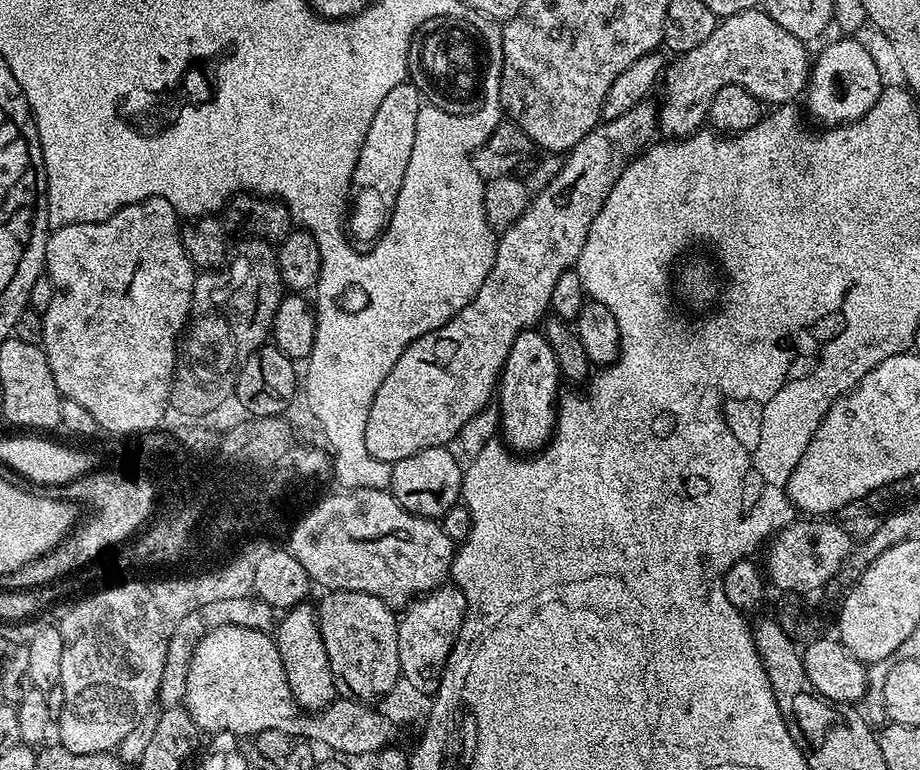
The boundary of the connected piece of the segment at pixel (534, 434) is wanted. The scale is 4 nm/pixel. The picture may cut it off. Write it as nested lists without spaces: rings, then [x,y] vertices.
[[[527,328],[518,334],[518,338],[514,338],[514,346],[510,346],[510,354],[498,381],[498,415],[502,425],[502,440],[513,453],[535,453],[551,440],[556,427],[556,391],[560,384],[560,367],[543,331]]]

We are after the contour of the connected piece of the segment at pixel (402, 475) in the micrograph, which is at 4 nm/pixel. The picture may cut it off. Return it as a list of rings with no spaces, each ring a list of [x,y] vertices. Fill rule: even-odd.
[[[448,446],[418,450],[418,454],[410,454],[410,458],[402,458],[391,465],[392,477],[388,488],[406,511],[425,518],[443,518],[462,496],[464,473],[459,462],[457,453]]]

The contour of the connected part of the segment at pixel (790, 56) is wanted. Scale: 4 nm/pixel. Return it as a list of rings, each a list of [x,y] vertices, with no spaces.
[[[759,7],[751,8],[750,10],[742,10],[738,14],[730,14],[729,16],[723,17],[717,23],[714,34],[710,34],[710,38],[706,38],[706,42],[701,42],[699,46],[694,46],[694,50],[689,52],[679,53],[675,57],[676,60],[667,65],[666,71],[662,76],[662,88],[664,84],[664,101],[659,101],[658,104],[658,128],[663,135],[668,138],[683,138],[685,136],[692,135],[693,132],[699,132],[705,127],[708,118],[708,107],[710,102],[714,98],[714,94],[718,94],[718,90],[722,90],[722,86],[742,86],[746,90],[750,90],[750,94],[754,94],[760,99],[765,105],[768,106],[779,106],[795,101],[796,95],[803,93],[808,86],[808,78],[810,75],[810,56],[808,60],[808,48],[809,45],[803,40],[794,38],[794,34],[790,34],[790,30],[782,30],[782,26],[778,26],[778,22],[774,22],[774,18],[770,18],[761,10]]]

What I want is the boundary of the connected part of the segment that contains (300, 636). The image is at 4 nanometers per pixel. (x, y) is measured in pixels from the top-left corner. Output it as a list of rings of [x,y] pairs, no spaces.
[[[305,602],[287,609],[281,615],[284,617],[281,620],[279,617],[275,625],[274,639],[282,658],[282,666],[286,670],[286,678],[292,687],[292,697],[301,708],[314,713],[331,704],[337,699],[338,693],[334,674],[330,670],[330,658],[326,658],[326,646],[322,642],[318,612],[310,605],[311,603]]]

